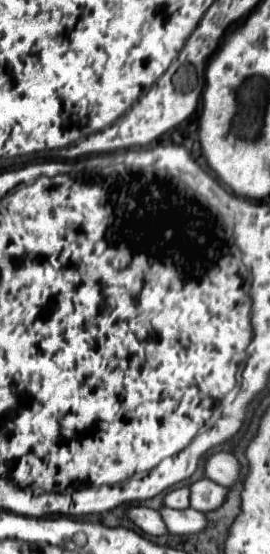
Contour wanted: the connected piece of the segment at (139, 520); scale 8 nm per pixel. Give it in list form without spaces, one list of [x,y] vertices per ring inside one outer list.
[[[131,507],[131,509],[127,511],[127,517],[129,517],[137,527],[141,527],[147,535],[155,535],[155,537],[169,533],[165,521],[163,521],[159,515],[161,515],[159,511],[147,509],[147,507]]]

